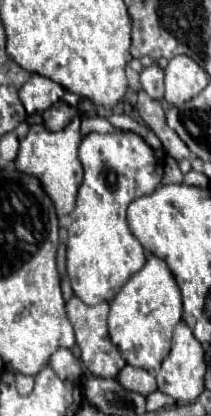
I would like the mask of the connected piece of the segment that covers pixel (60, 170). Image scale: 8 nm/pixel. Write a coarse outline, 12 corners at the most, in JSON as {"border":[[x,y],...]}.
{"border":[[81,117],[61,131],[31,125],[17,169],[39,177],[57,215],[83,181]]}

